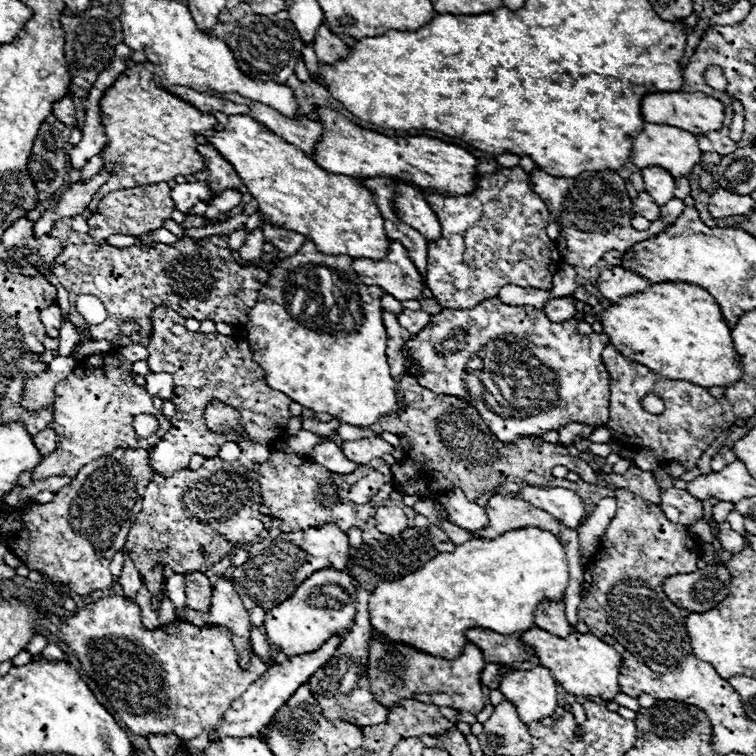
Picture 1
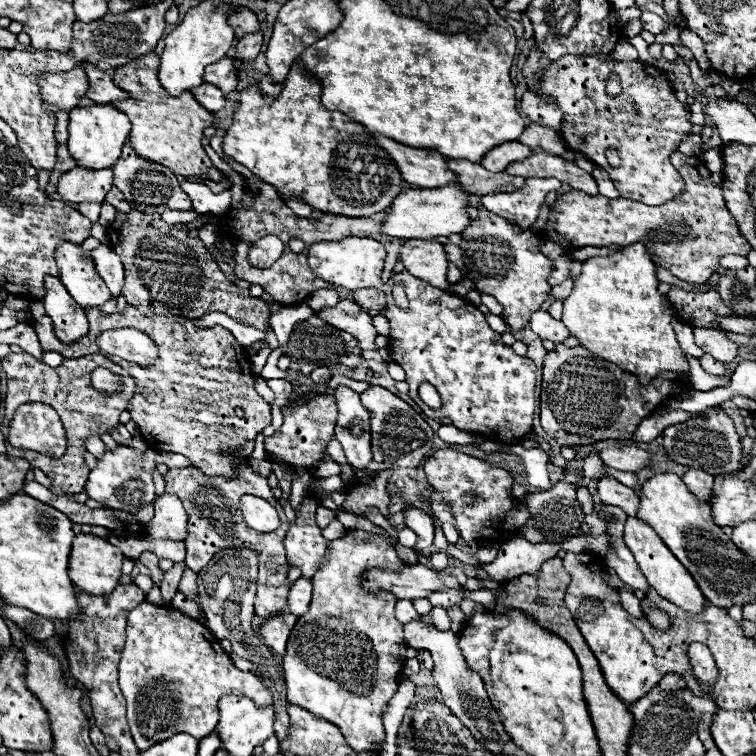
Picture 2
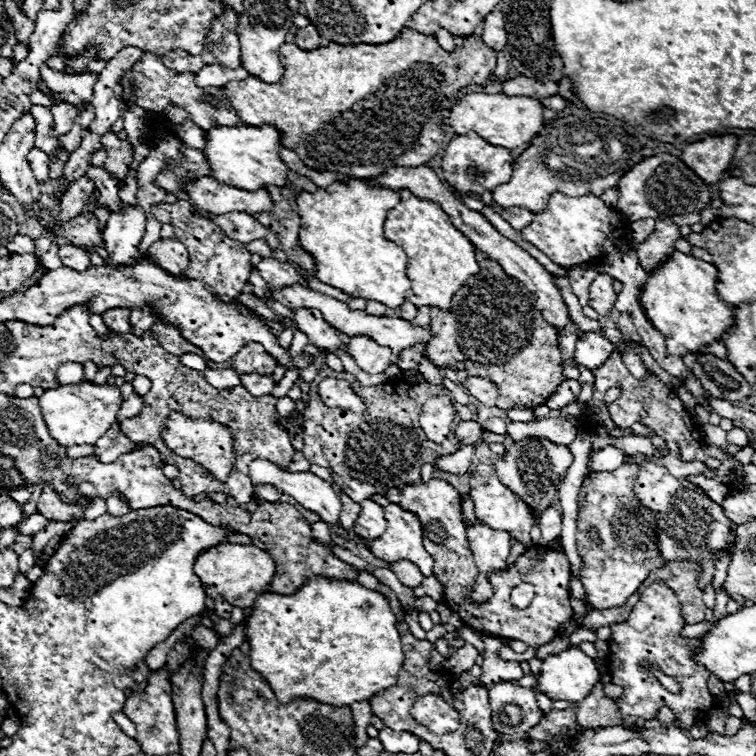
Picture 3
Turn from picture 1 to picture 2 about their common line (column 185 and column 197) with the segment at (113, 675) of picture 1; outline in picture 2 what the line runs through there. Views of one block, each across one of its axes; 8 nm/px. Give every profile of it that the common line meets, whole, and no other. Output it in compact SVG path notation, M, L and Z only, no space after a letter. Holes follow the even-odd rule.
M142 602L128 614L128 628L126 628L126 646L120 660L120 688L128 702L128 724L134 736L134 742L140 750L162 742L178 732L188 732L194 738L208 736L218 724L218 700L222 696L246 696L252 698L258 706L272 704L272 694L266 686L256 678L252 672L238 670L230 656L222 650L220 640L200 624L198 620L182 614L174 608L160 608L150 602Z

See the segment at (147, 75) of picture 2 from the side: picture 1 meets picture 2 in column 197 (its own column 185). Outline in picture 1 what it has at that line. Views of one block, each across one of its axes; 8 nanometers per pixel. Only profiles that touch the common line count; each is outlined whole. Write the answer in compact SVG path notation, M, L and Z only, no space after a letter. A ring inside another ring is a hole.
M142 62L130 66L108 90L100 102L102 122L106 128L106 152L102 154L106 162L118 162L114 174L108 182L94 194L88 210L96 214L102 198L114 190L130 186L146 186L156 182L170 182L178 174L188 176L206 170L202 154L196 150L196 136L200 132L212 130L218 120L210 112L200 112L186 100L158 88L152 80L152 64Z

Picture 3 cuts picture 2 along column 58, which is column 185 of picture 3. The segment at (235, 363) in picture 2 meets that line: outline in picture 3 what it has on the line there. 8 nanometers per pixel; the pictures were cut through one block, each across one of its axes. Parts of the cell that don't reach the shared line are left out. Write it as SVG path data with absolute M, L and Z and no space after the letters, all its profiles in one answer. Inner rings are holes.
M156 322L150 326L150 332L158 338L160 346L170 352L170 354L198 354L202 356L202 352L190 344L190 342L184 342L184 338L180 336L180 330L176 326L170 326L170 324L162 324L162 322Z

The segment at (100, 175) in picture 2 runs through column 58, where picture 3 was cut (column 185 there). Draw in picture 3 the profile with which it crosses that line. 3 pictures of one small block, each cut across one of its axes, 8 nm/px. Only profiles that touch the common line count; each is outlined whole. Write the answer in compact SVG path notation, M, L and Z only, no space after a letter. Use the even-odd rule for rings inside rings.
M210 176L186 180L182 184L182 192L192 200L190 204L212 214L260 214L272 208L272 200L266 190L242 190L230 184L222 184Z

